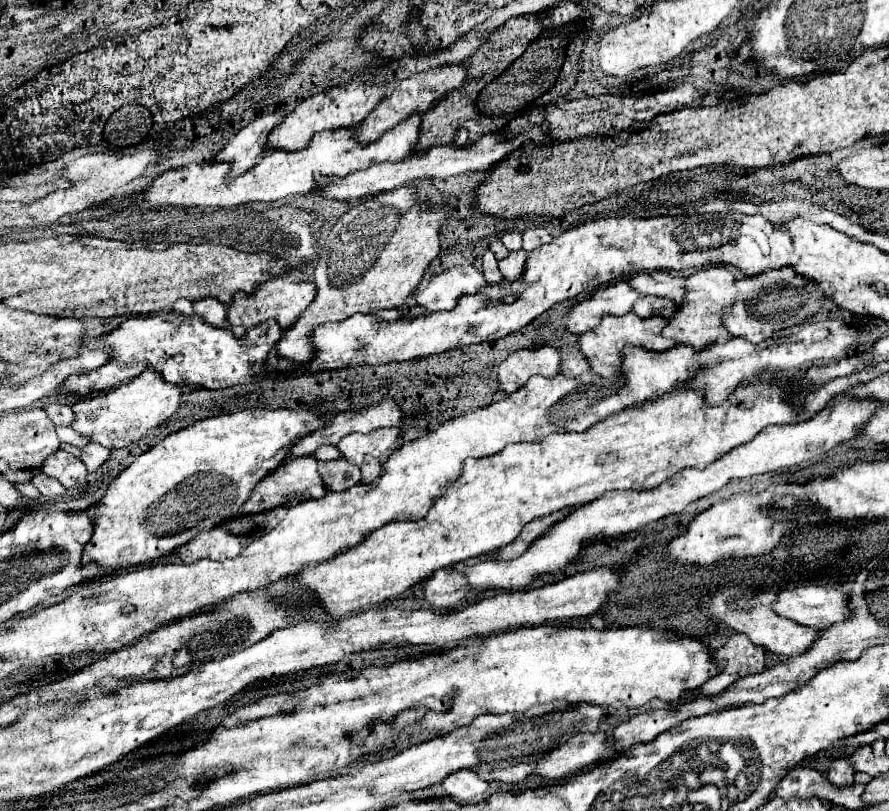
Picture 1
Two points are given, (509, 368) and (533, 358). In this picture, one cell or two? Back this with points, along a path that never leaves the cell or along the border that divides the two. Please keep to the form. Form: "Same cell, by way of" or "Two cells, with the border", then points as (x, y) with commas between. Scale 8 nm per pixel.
Same cell, by way of (521, 365)

